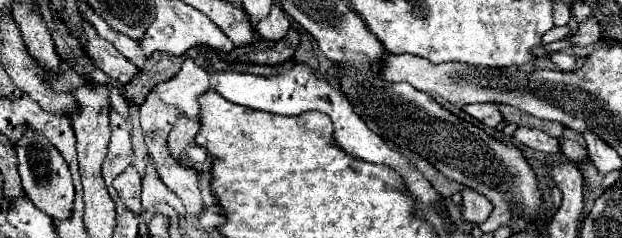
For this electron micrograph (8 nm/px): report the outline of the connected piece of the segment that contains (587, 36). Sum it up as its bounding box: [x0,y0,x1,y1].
[542,18,600,52]

